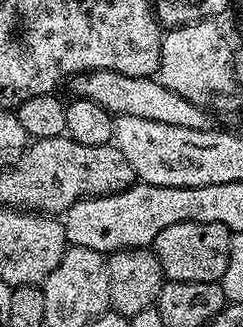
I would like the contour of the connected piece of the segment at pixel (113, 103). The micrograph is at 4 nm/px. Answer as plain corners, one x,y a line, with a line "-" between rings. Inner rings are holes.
95,70
89,74
77,74
71,79
72,94
77,98
94,100
94,104
106,108
106,112
121,118
122,116
138,116
142,120
158,120
158,124
174,124
178,128
209,129
209,111
202,106
195,106
186,96
178,96
178,92
170,92
155,77
122,76
109,70

